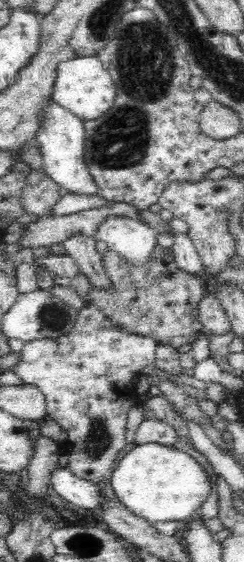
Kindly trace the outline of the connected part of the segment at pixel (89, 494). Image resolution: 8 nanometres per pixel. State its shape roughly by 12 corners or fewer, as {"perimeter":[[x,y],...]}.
{"perimeter":[[70,468],[50,470],[49,486],[78,508],[102,503],[96,483]]}

